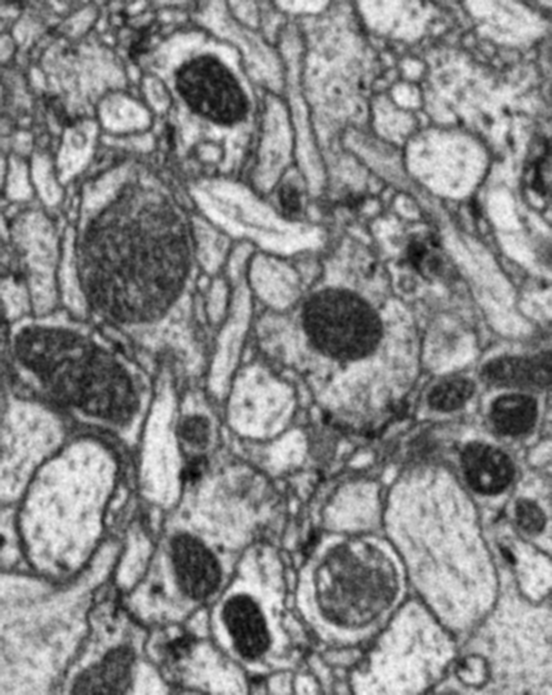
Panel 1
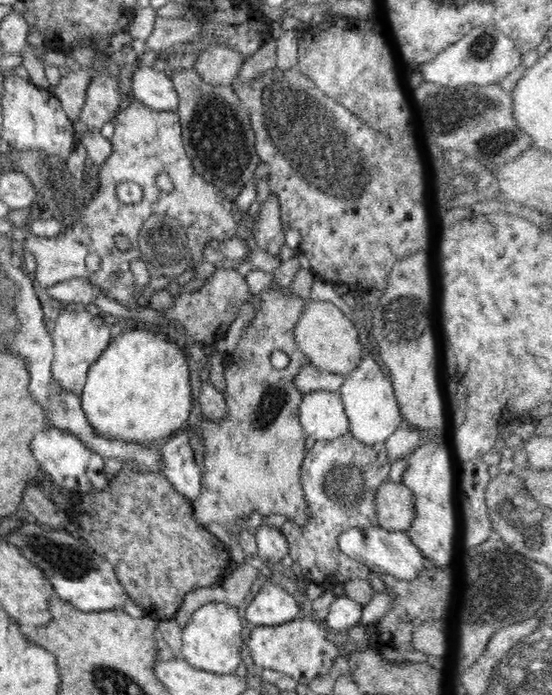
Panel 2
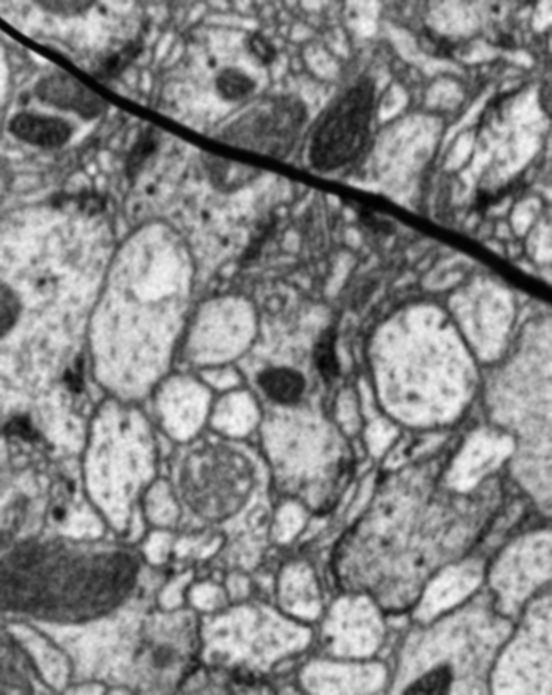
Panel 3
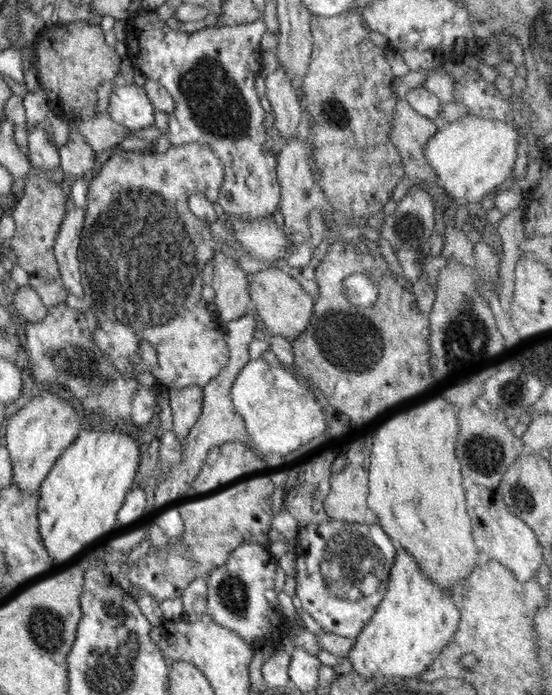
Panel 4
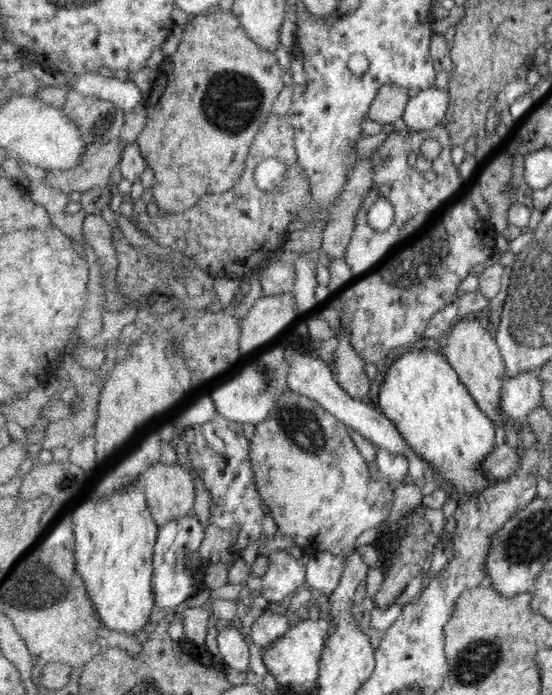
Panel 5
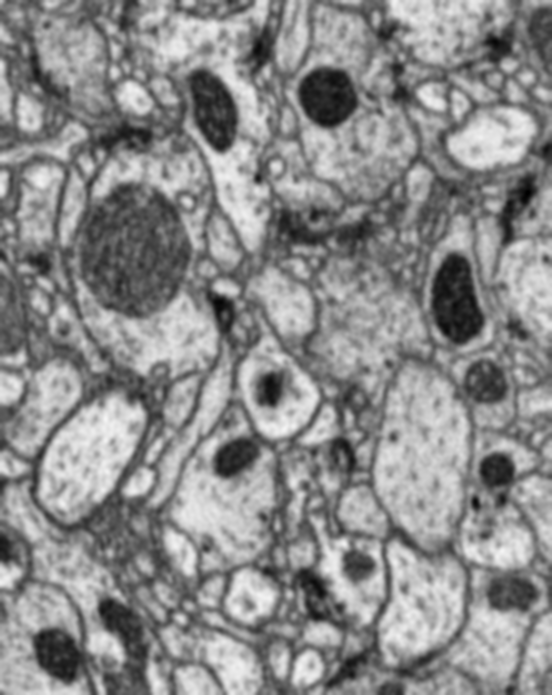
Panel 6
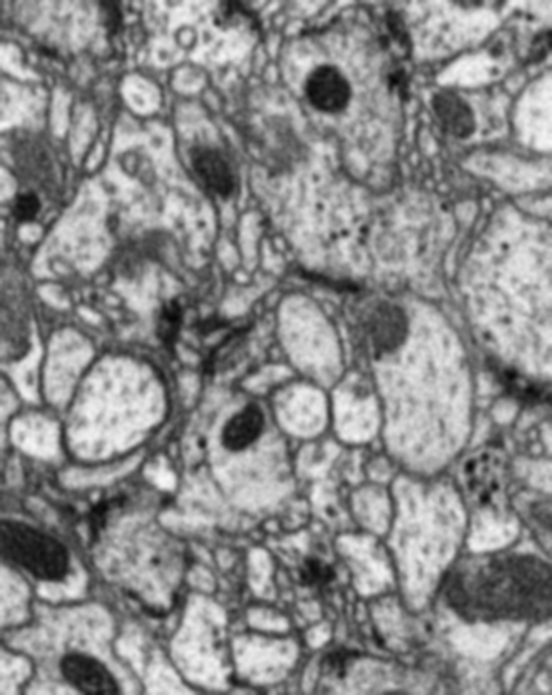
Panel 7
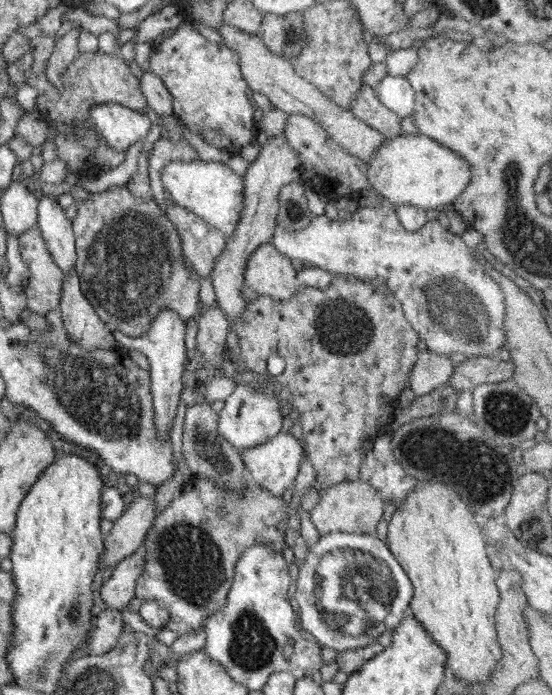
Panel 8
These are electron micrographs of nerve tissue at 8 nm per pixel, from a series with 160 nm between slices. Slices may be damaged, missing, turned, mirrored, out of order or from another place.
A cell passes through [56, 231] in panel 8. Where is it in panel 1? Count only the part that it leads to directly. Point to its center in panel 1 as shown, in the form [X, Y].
[42, 175]

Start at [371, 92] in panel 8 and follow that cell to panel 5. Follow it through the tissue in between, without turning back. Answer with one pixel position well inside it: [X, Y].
[95, 167]

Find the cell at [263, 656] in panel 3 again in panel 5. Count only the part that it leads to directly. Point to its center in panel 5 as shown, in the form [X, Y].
[292, 662]

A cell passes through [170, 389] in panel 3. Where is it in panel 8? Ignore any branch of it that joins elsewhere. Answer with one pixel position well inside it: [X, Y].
[273, 466]

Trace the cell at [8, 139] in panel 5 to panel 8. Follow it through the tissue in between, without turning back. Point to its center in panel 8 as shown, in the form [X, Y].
[412, 169]

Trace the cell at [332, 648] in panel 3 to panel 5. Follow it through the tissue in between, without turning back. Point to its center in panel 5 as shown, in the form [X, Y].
[348, 658]

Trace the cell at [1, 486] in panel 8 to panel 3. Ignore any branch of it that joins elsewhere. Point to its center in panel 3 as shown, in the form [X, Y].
[485, 310]

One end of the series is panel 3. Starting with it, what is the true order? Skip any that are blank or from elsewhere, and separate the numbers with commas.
3, 2, 7, 5, 6, 4, 1, 8

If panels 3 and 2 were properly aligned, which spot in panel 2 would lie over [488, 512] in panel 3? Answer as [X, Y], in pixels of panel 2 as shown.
[73, 521]

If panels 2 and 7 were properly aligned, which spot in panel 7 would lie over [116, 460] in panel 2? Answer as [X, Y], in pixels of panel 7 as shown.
[109, 461]

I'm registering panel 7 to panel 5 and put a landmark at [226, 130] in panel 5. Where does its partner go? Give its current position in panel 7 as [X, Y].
[333, 122]

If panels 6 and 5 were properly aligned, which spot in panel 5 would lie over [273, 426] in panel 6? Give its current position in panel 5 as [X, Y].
[263, 410]

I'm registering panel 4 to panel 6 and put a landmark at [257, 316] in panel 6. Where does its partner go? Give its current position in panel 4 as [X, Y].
[264, 329]

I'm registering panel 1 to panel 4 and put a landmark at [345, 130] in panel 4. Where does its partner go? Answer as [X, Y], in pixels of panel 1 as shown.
[341, 122]

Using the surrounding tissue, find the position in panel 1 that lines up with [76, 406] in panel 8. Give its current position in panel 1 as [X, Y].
[76, 406]

